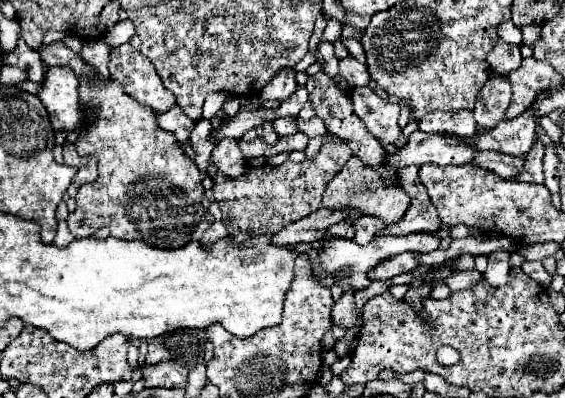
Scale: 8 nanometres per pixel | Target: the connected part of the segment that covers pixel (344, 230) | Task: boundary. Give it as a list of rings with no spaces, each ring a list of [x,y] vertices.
[[[335,223],[331,229],[325,231],[325,235],[337,235],[337,237],[345,237],[345,239],[353,239],[355,229],[349,223]]]

